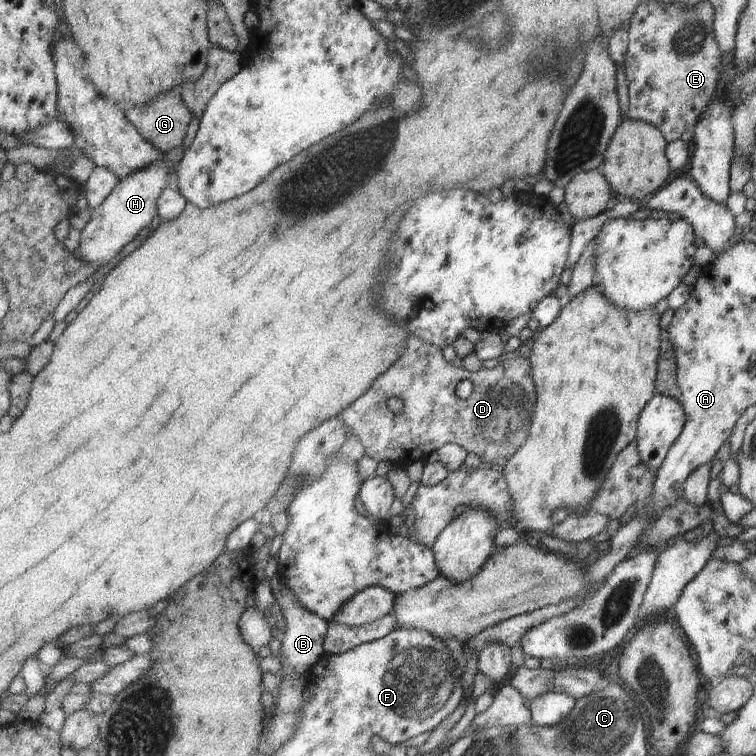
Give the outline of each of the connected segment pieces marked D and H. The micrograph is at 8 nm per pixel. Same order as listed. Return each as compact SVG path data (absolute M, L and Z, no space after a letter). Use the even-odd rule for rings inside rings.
M410 337L407 348L403 354L399 354L399 361L377 378L374 386L359 401L353 402L345 412L339 414L339 418L345 422L347 436L359 438L363 442L365 456L377 462L389 461L406 469L413 462L432 459L439 448L455 443L467 450L467 453L472 452L480 457L484 464L505 467L519 446L527 442L537 402L538 392L529 359L516 355L506 356L493 369L483 368L473 373L447 362L437 346L421 338ZM393 397L402 400L402 411L393 413L387 408L387 400Z
M175 151L165 153L167 158L163 162L155 162L153 166L137 170L130 177L120 180L113 193L99 206L91 209L90 219L81 231L80 248L76 251L87 266L105 266L113 262L113 258L133 240L139 238L138 234L147 228L157 216L157 200L165 188L176 184L177 166L182 156L177 156Z

